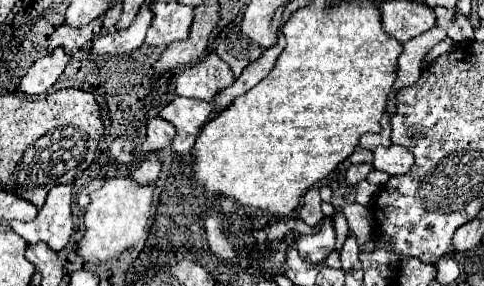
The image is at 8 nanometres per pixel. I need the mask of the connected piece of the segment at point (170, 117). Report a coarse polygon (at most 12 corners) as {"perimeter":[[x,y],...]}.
{"perimeter":[[179,97],[159,117],[173,123],[173,149],[191,153],[213,113],[211,103]]}

